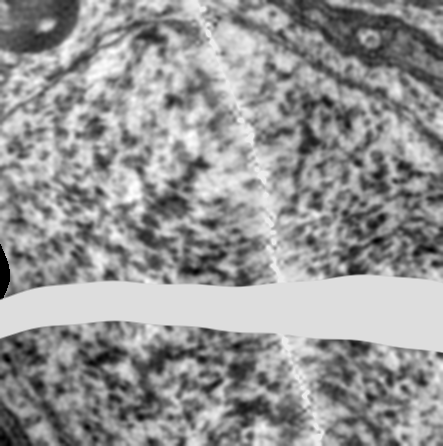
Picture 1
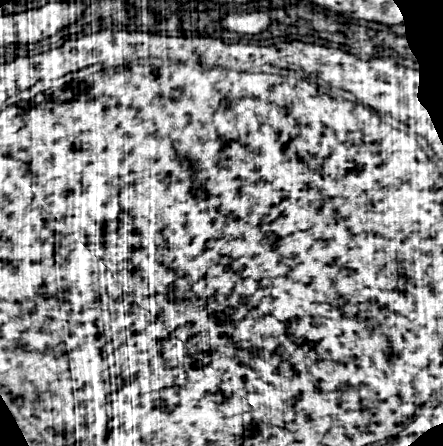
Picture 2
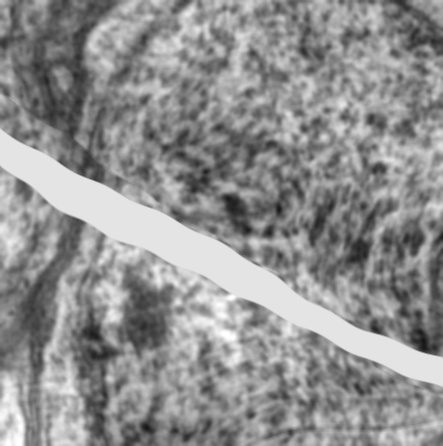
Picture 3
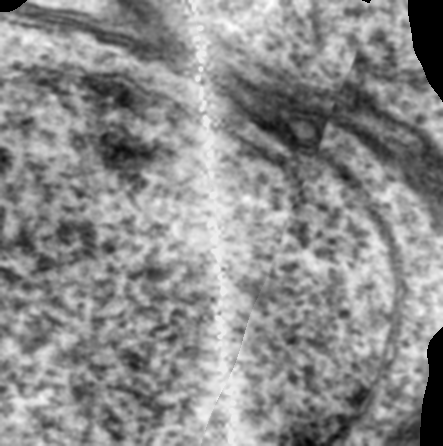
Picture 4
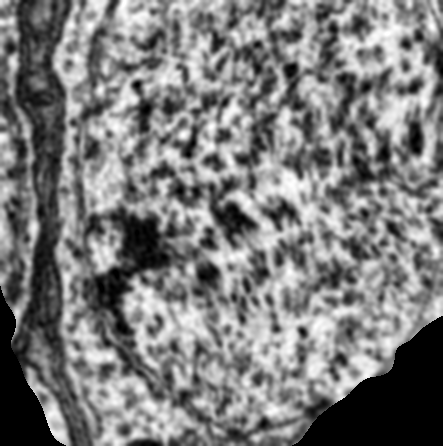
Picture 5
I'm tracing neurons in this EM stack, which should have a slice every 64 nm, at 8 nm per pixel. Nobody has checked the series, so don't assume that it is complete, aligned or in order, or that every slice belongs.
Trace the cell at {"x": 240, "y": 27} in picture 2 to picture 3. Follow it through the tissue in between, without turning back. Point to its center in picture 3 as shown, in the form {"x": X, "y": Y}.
{"x": 62, "y": 74}

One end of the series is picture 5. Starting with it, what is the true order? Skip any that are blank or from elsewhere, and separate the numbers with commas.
5, 3, 4, 1, 2

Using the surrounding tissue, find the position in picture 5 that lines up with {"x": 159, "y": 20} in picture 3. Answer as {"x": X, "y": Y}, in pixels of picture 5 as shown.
{"x": 98, "y": 22}

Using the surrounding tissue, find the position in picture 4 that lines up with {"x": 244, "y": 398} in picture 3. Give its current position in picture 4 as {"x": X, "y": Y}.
{"x": 8, "y": 204}

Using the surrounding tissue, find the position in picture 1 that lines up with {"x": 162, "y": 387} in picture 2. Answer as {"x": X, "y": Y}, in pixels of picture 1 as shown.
{"x": 141, "y": 391}

